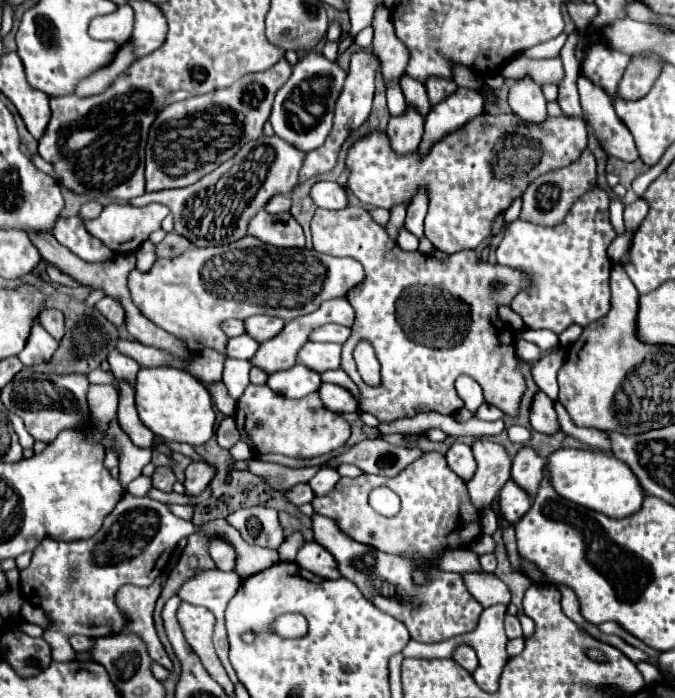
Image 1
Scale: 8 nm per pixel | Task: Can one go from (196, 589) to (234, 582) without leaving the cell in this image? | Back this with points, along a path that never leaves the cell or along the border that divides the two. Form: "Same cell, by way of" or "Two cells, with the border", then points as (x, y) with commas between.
Same cell, by way of (205, 586)

